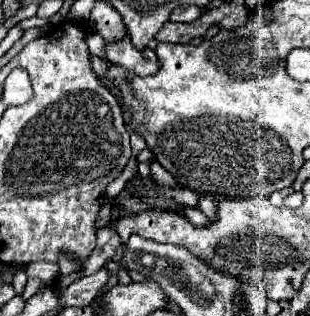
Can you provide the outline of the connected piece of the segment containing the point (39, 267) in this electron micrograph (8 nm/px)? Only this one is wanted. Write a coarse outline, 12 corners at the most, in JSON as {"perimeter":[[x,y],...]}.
{"perimeter":[[45,260],[25,266],[29,278],[41,278],[53,284],[59,276],[55,262]]}

